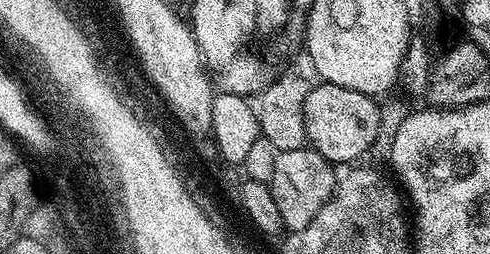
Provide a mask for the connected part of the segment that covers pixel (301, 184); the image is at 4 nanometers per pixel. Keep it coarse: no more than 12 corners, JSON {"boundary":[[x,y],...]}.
{"boundary":[[312,146],[277,152],[270,187],[288,232],[332,197],[338,172]]}

